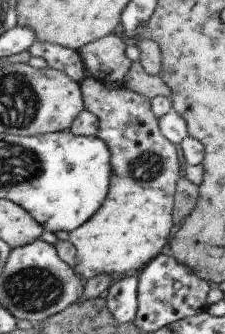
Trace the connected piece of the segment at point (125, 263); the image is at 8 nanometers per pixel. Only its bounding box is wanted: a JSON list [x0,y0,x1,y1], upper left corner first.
[29,33,182,283]

